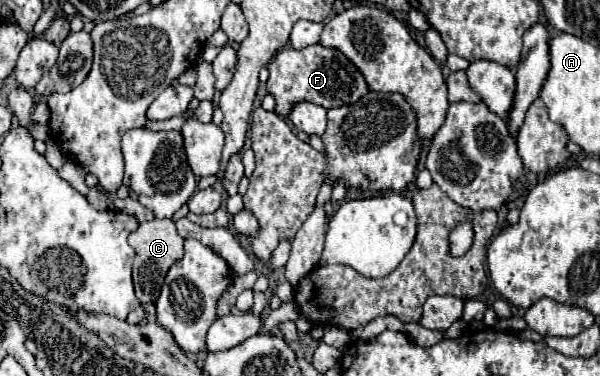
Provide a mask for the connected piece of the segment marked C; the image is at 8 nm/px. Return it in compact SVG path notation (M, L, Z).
M172 219L146 221L128 237L128 243L136 251L136 259L134 259L134 289L136 289L136 297L138 297L140 305L154 303L160 297L160 285L164 283L164 277L166 277L168 269L184 255L182 241L184 239L178 235L176 225L174 225Z

